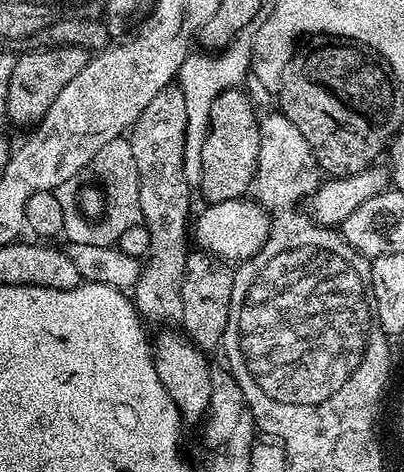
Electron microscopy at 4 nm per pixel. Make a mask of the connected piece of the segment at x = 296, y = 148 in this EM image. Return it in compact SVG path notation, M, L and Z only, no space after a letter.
M274 110L271 116L263 115L258 129L260 130L260 158L256 166L252 192L257 203L261 204L267 213L272 214L272 223L262 249L251 260L242 262L246 268L246 274L248 270L254 272L254 268L262 266L266 262L266 256L270 258L286 248L300 246L300 244L318 244L318 246L332 248L334 252L350 258L350 262L354 260L354 266L356 266L354 280L360 280L360 276L366 276L366 280L372 282L371 261L361 256L352 246L348 246L341 231L324 224L315 224L313 219L305 215L302 217L294 209L301 200L302 203L309 201L320 183L320 169L312 154L312 146L308 146L304 134L300 134L300 130L296 130L296 126L292 126L292 122L288 122L288 118L278 110Z

